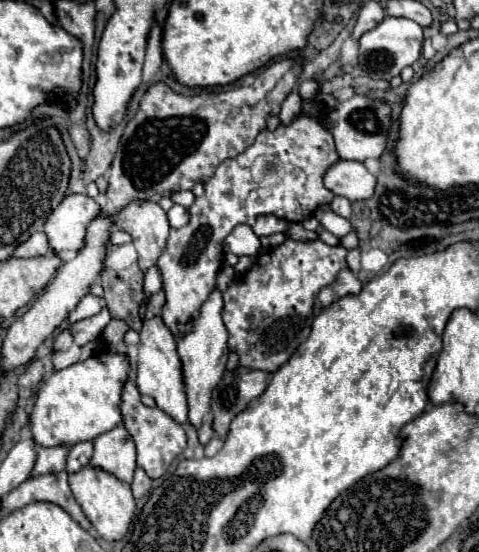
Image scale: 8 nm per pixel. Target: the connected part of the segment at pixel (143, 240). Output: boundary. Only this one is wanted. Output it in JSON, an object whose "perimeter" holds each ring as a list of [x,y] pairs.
{"perimeter":[[[134,199],[114,215],[112,225],[132,235],[142,271],[156,265],[170,235],[168,217],[158,203]]]}

